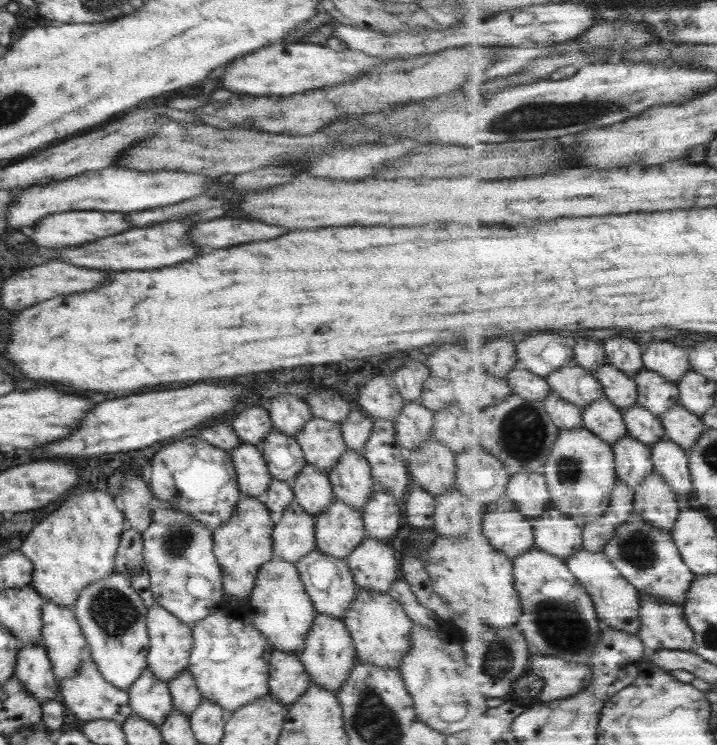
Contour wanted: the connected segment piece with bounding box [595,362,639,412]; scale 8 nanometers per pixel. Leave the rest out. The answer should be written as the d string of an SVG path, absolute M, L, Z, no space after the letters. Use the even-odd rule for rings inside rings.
M606 362L595 373L595 379L603 383L607 397L624 412L639 402L639 384L635 377L614 365L610 365L610 362Z

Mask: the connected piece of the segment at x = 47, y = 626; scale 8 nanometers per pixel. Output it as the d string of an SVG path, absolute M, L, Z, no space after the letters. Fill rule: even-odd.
M46 599L42 609L42 641L60 682L77 673L87 654L87 640L71 608Z

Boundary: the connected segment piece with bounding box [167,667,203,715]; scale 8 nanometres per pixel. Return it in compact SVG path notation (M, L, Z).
M188 667L167 683L172 695L173 708L176 710L190 715L201 703L203 696L200 694L193 676L188 671Z

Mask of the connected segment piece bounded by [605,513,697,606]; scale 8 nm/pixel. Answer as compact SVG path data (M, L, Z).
M635 513L616 534L608 543L605 553L619 567L623 576L643 594L651 594L663 598L665 602L685 606L697 574L684 560L683 551L676 544L672 531L652 526L650 522Z

